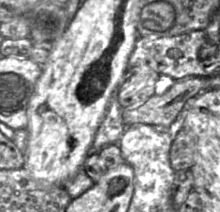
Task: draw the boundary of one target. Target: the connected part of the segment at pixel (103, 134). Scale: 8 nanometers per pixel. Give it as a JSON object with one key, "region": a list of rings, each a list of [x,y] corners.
{"region":[[[116,95],[112,96],[107,105],[105,117],[95,134],[92,145],[89,149],[90,154],[99,154],[105,146],[118,144],[127,126],[122,118],[123,108],[118,102]]]}

